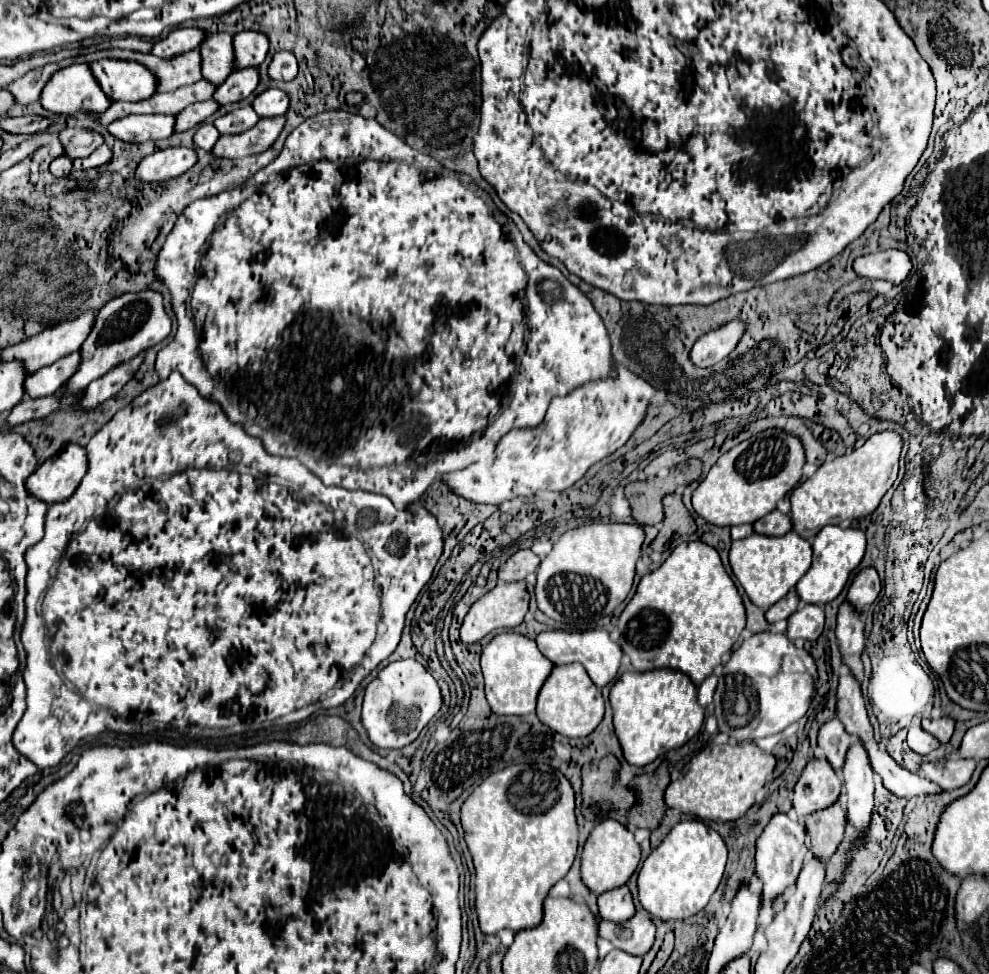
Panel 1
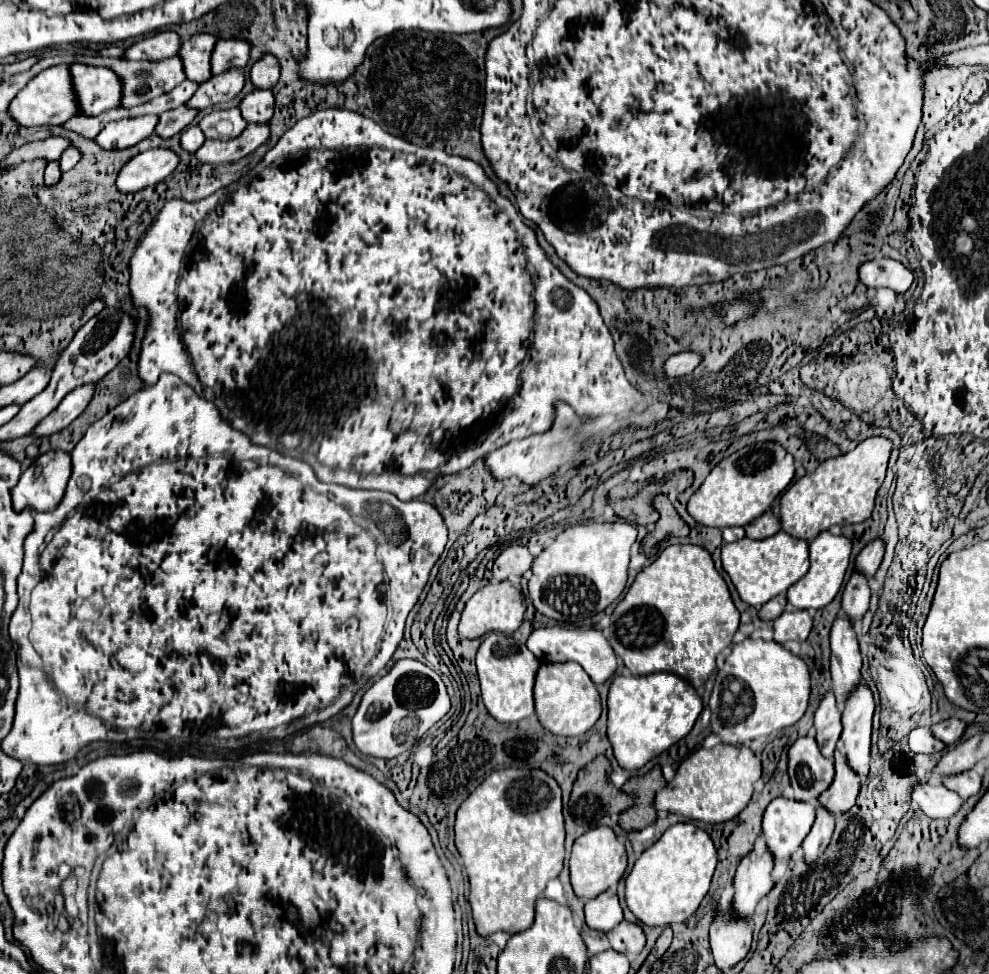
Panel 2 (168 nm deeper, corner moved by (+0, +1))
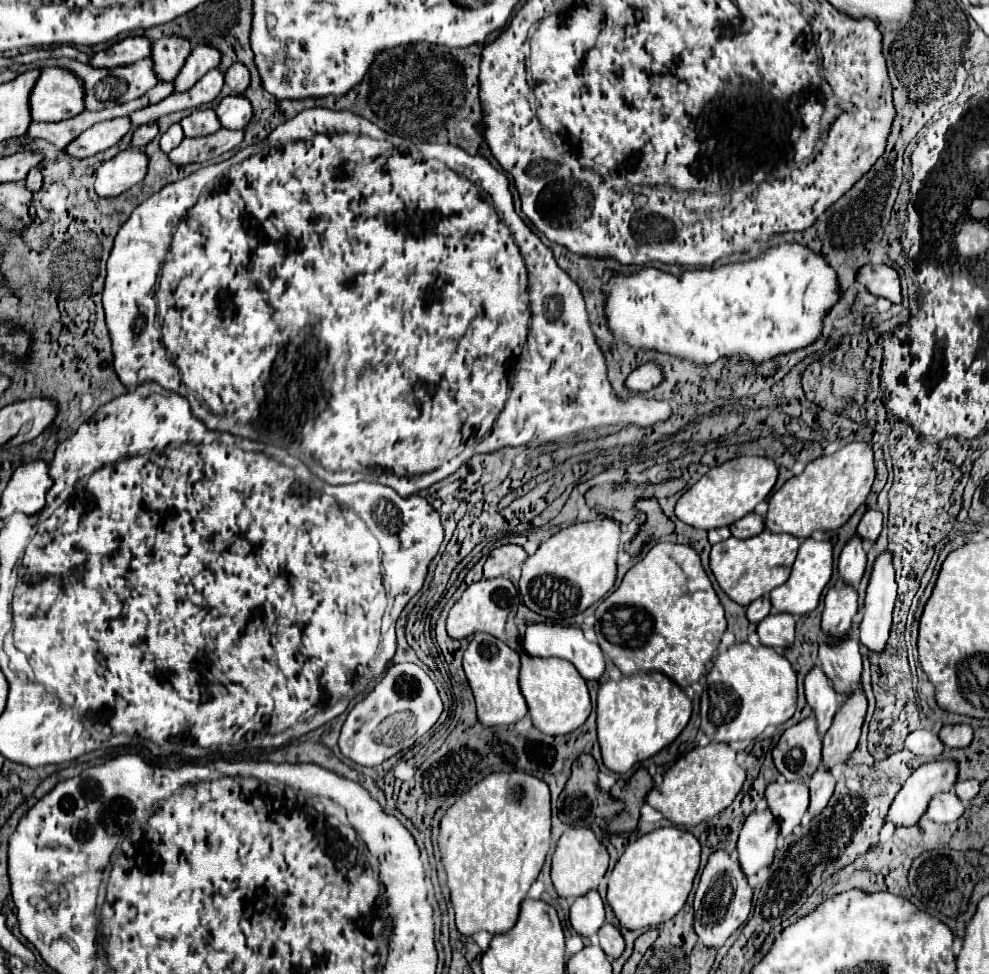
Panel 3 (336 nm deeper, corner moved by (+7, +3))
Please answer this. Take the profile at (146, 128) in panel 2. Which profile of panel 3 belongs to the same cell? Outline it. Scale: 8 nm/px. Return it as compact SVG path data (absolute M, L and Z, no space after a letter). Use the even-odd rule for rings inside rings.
M117 117L111 121L97 123L89 127L81 137L77 137L77 141L73 141L69 147L65 147L65 151L71 153L71 157L79 157L79 159L91 157L99 151L113 147L129 133L129 129L131 129L129 117Z

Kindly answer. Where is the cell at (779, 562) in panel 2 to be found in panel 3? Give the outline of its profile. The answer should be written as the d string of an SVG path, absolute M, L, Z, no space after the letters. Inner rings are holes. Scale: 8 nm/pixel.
M763 531L751 539L729 537L711 549L711 571L719 581L721 589L739 605L747 607L751 601L771 593L775 587L783 585L789 579L791 567L795 563L799 549L799 539L793 535L777 535Z

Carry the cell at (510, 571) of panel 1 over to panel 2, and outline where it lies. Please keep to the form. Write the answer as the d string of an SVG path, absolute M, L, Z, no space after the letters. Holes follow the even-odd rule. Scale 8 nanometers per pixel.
M512 545L498 555L498 559L494 561L494 567L492 567L492 575L498 581L508 579L510 575L520 577L520 575L524 575L524 571L530 569L532 561L534 561L534 557L530 555L530 551L524 545Z

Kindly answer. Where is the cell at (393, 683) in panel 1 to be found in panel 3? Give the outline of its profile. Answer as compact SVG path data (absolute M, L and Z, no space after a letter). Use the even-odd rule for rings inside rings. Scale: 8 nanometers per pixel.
M393 663L373 691L349 711L339 737L341 753L359 765L375 767L391 755L411 747L433 727L441 711L443 703L433 679L419 665Z

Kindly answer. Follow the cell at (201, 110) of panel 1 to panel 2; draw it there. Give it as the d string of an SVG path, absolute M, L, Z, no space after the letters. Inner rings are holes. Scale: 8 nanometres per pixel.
M178 107L176 111L166 111L160 115L160 121L156 125L156 135L162 139L170 139L174 135L178 135L186 125L190 125L190 121L196 117L196 109L188 109L188 107Z

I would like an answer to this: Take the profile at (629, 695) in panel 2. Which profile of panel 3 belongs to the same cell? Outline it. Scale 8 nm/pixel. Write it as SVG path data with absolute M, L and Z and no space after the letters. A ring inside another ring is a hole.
M651 671L651 673L623 677L621 681L605 681L597 693L597 735L599 735L605 767L611 769L613 773L625 773L635 763L653 757L685 729L691 711L693 711L691 699L683 693L683 689L677 683L673 683L663 673Z

